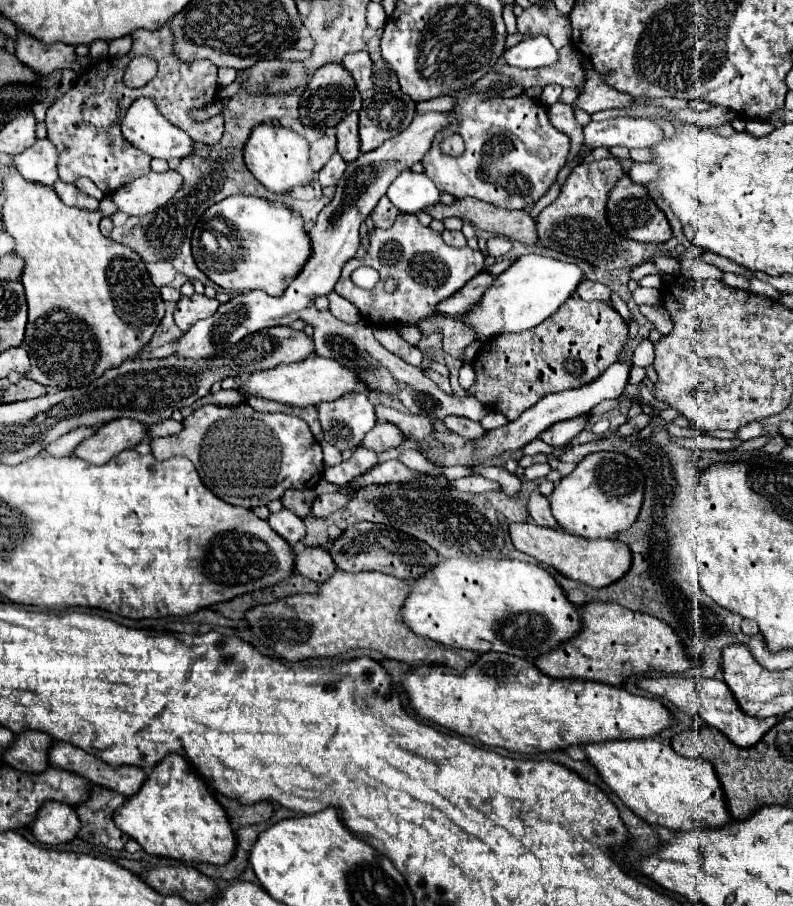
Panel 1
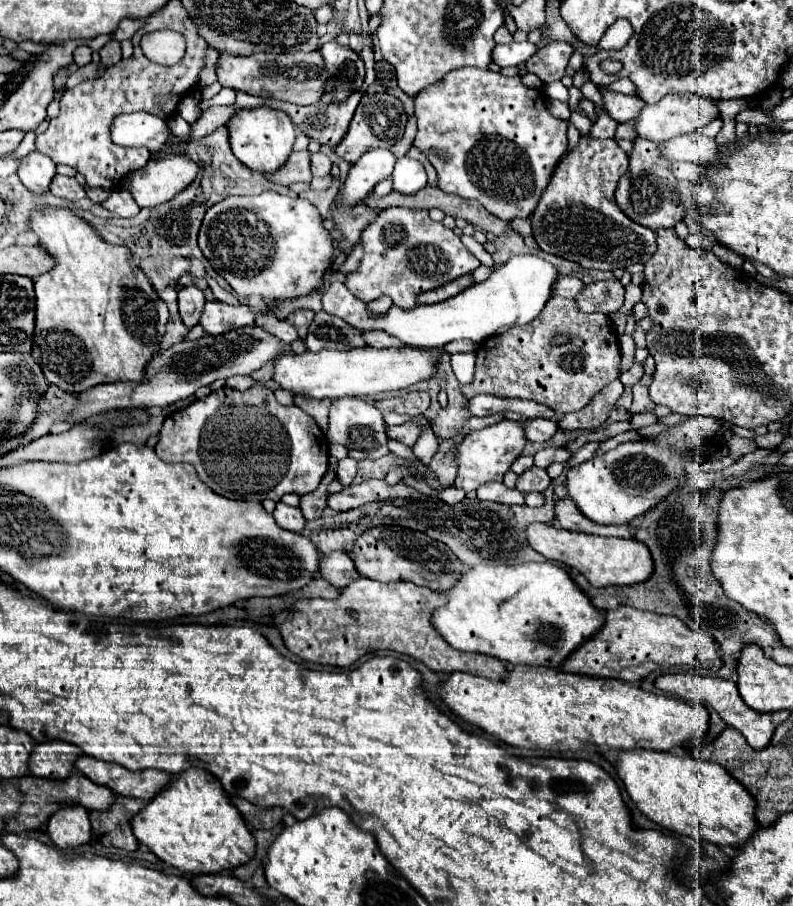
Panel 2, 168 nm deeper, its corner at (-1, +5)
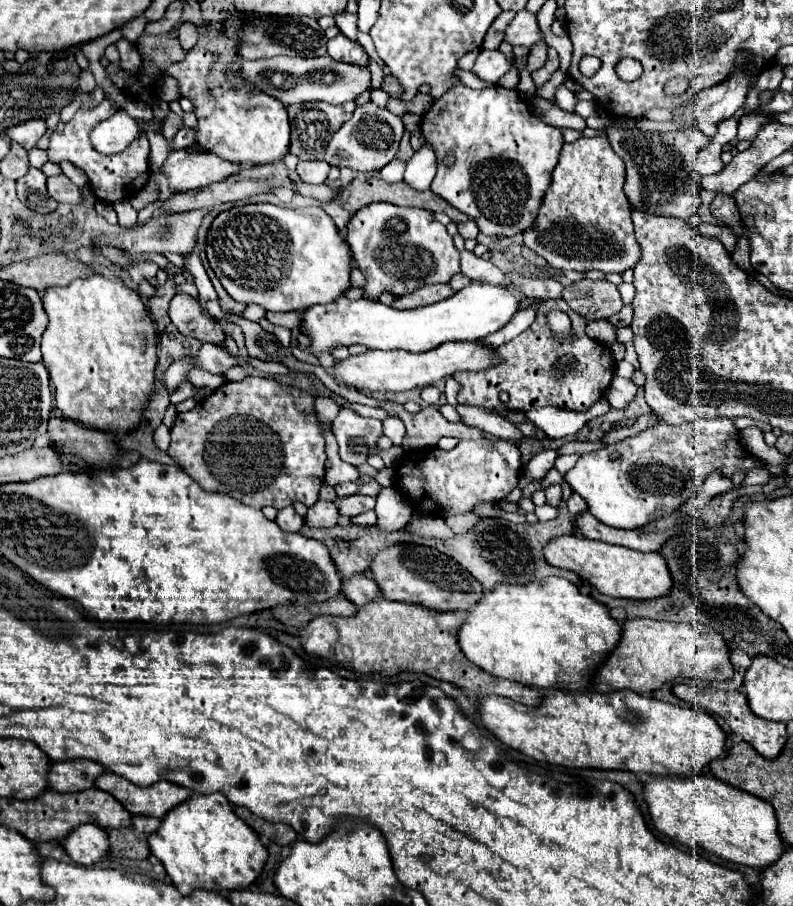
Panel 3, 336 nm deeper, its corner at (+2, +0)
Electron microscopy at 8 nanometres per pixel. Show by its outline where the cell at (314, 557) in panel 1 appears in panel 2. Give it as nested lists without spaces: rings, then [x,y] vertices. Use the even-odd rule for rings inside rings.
[[[337,552],[321,560],[321,576],[335,588],[347,588],[353,580],[359,578],[359,572],[349,554]]]

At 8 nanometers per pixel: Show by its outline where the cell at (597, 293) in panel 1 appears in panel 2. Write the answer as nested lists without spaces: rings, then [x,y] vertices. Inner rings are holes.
[[[559,276],[559,282],[553,284],[553,296],[575,298],[585,284],[575,276]]]

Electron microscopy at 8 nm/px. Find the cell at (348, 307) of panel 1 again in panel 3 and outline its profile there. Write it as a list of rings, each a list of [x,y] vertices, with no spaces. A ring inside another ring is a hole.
[[[472,283],[452,297],[418,309],[400,311],[380,301],[350,301],[344,295],[326,305],[312,305],[302,319],[302,329],[312,337],[310,349],[314,353],[328,351],[336,345],[360,343],[368,349],[404,349],[412,353],[432,351],[448,341],[478,341],[490,333],[500,331],[518,313],[524,295],[512,283],[492,285],[492,283]]]

